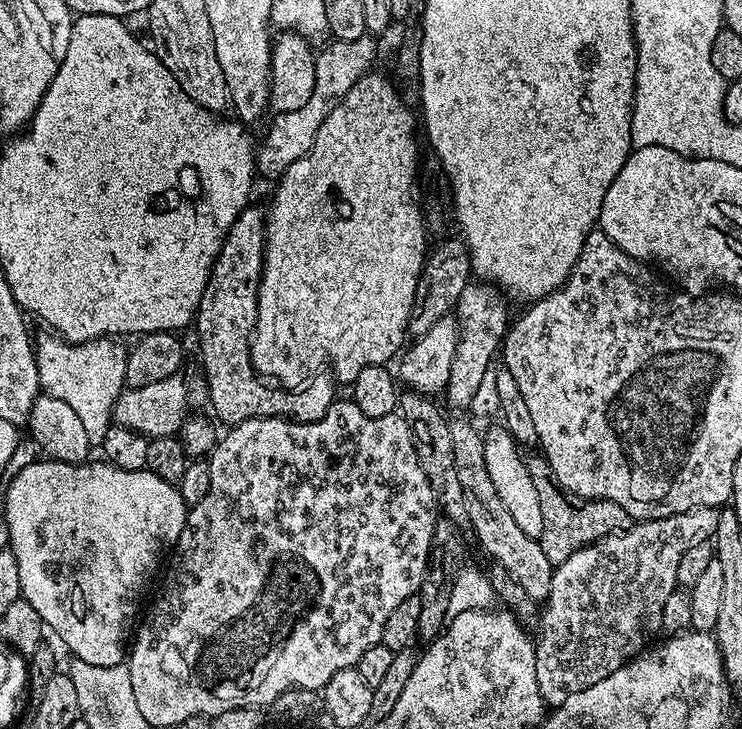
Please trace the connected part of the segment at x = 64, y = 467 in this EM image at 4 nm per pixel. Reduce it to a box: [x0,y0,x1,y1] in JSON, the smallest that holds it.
[4,458,189,666]

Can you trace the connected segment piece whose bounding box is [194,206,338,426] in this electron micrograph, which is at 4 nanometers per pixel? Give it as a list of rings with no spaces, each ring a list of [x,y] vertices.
[[[249,206],[238,214],[234,226],[230,226],[228,236],[220,247],[214,266],[210,270],[210,278],[206,282],[206,290],[202,294],[202,302],[196,311],[194,329],[196,340],[200,343],[200,360],[204,363],[204,380],[208,383],[208,400],[216,411],[218,419],[224,426],[241,424],[250,418],[259,416],[283,416],[296,421],[297,424],[318,422],[326,410],[338,399],[338,384],[331,375],[317,374],[303,386],[273,386],[265,382],[260,373],[252,366],[252,329],[256,326],[256,311],[258,310],[258,290],[260,275],[264,269],[264,226],[266,212],[262,207]]]

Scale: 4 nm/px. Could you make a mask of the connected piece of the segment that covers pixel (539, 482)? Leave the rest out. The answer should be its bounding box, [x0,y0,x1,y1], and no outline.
[526,455,634,565]

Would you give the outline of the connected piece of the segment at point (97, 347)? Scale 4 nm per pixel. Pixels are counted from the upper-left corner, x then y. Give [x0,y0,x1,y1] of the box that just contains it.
[34,330,128,442]

